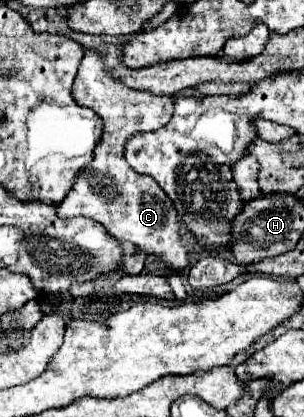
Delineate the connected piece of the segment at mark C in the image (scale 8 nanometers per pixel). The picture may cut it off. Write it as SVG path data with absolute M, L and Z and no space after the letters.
M87 50L73 82L73 98L77 104L89 106L103 118L103 138L95 148L93 162L79 172L77 182L57 206L57 214L61 218L91 218L103 224L113 238L131 242L145 254L153 254L169 270L185 270L191 254L183 246L175 204L153 178L135 172L125 160L125 142L133 134L159 130L169 122L169 116L173 114L173 98L125 86L121 80L111 78L111 72L105 70L103 62L105 56L101 52Z

